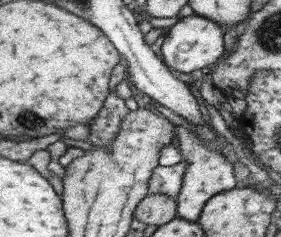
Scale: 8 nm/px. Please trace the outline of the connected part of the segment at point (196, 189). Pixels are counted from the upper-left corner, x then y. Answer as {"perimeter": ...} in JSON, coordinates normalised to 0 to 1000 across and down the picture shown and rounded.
{"perimeter":[[[630,536],[630,599],[648,654],[644,679],[665,679],[648,743],[648,781],[637,819],[623,831],[630,848],[630,911],[669,932],[701,932],[719,899],[726,861],[772,814],[808,810],[840,789],[836,705],[790,641],[751,633],[744,612],[698,565],[669,544]]]}

